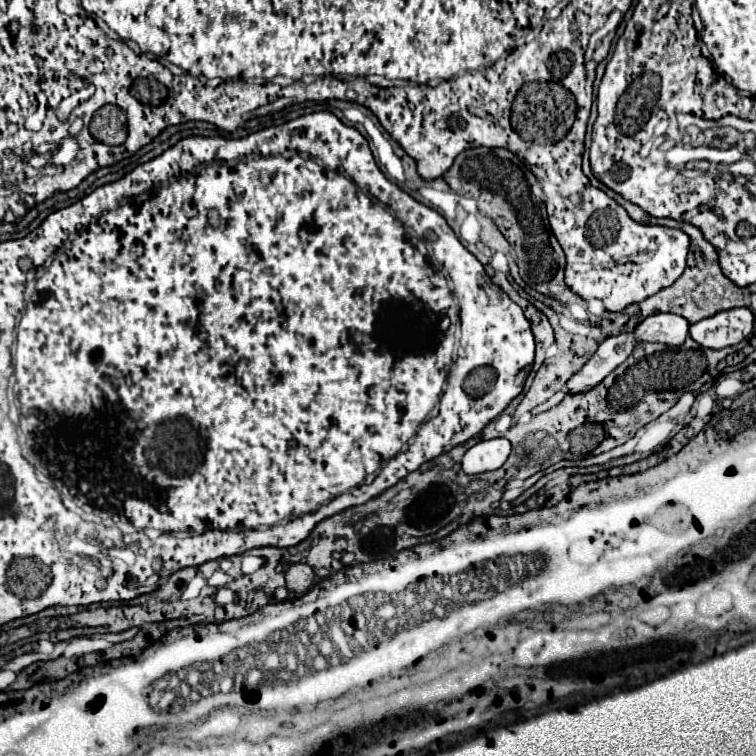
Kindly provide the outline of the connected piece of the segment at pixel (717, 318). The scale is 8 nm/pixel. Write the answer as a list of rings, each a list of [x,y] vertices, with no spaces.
[[[746,307],[718,312],[706,320],[690,324],[690,338],[704,348],[726,348],[753,333],[754,314]]]

